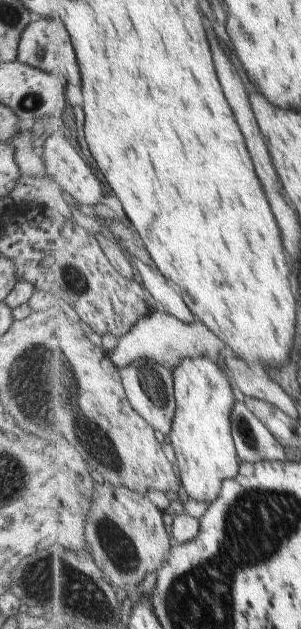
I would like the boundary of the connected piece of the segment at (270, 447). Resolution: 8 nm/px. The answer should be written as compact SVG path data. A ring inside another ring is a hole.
M235 402L232 410L232 434L242 462L256 464L273 460L284 462L284 445L243 402Z

